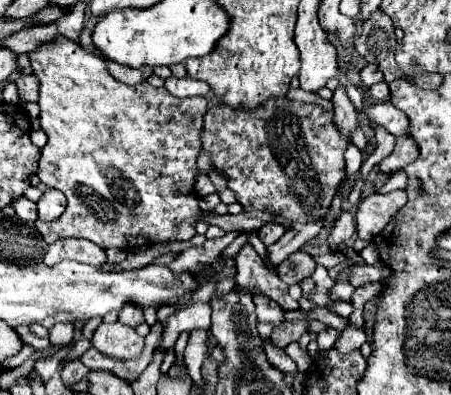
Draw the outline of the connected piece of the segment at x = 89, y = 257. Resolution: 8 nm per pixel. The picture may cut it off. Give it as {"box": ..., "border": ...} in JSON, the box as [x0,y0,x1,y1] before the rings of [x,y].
{"box":[43,239,107,267],"border":[[[59,239],[53,245],[49,245],[43,261],[45,265],[55,265],[63,259],[101,267],[107,261],[107,255],[105,255],[105,249],[101,249],[99,245],[87,239]]]}

